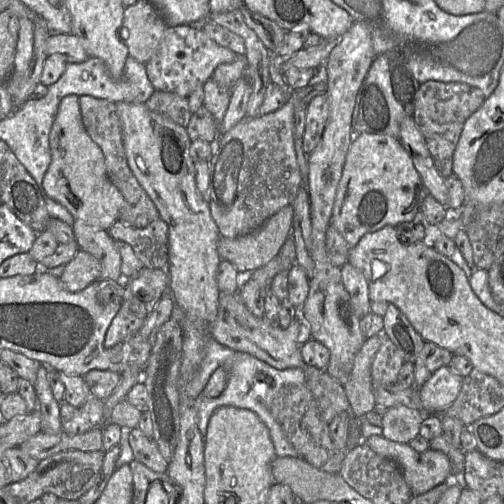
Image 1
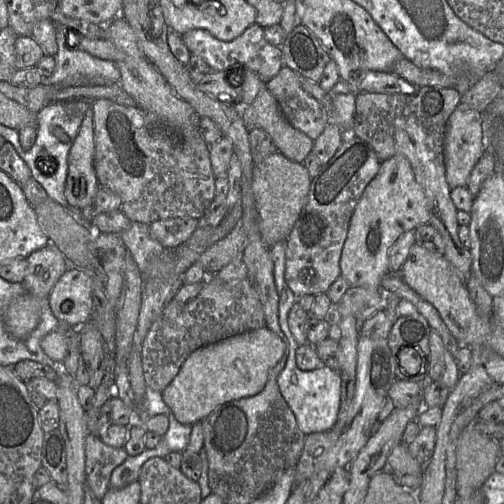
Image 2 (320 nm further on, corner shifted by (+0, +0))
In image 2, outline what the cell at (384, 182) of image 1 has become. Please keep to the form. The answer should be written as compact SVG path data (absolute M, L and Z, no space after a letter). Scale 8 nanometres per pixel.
M400 155L383 160L378 173L364 189L351 216L340 258L341 276L350 286L380 289L382 278L389 272L389 249L401 235L428 222L427 200L421 185L416 180L409 161Z

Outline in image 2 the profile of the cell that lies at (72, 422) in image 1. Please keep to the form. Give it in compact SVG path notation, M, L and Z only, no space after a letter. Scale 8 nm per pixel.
M88 433L85 439L87 485L100 501L110 489L112 471L128 457L123 448L106 445L98 436Z

